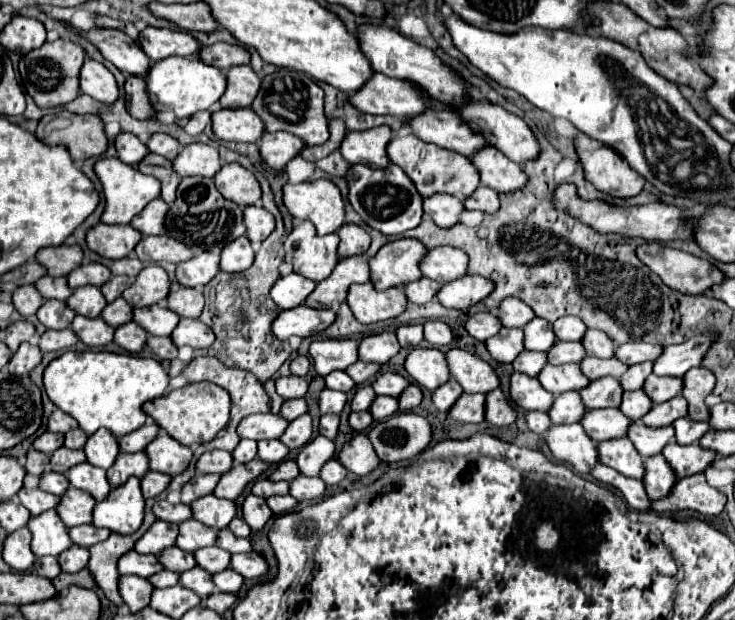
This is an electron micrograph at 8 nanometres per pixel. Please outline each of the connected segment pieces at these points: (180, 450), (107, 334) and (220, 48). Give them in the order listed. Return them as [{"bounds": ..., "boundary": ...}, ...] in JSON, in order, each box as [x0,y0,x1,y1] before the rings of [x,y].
[{"bounds":[145,431,193,475],"boundary":[[[161,431],[161,435],[157,435],[157,439],[153,439],[153,443],[149,443],[149,447],[145,447],[145,455],[149,457],[151,471],[177,475],[177,473],[185,471],[193,453],[189,447],[177,443],[165,431]]]},{"bounds":[71,315,115,347],"boundary":[[[75,315],[71,329],[79,337],[79,341],[83,341],[89,347],[101,347],[101,345],[111,343],[113,331],[115,331],[101,317],[89,319],[89,317],[83,317],[83,315]]]},{"bounds":[199,43,249,71],"boundary":[[[213,43],[199,49],[199,59],[207,65],[219,67],[221,71],[227,71],[233,65],[247,65],[249,53],[241,45],[229,45],[229,43]]]}]

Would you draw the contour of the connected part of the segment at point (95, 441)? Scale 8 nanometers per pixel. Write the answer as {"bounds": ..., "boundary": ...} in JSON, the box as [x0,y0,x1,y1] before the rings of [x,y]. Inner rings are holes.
{"bounds":[83,429,119,469],"boundary":[[[97,429],[93,435],[89,435],[83,451],[85,451],[85,457],[91,465],[101,467],[101,469],[109,469],[119,453],[119,445],[117,445],[117,439],[113,437],[111,431]]]}

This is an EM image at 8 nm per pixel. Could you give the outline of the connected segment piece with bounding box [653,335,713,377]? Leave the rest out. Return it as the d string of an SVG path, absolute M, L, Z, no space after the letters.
M701 335L693 337L681 345L669 345L663 347L661 359L655 359L653 373L655 375L671 375L671 377L683 377L691 367L699 367L705 351L709 349L713 337Z

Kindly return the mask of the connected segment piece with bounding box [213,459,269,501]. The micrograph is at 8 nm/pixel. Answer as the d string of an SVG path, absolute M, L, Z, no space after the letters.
M253 459L253 461L249 461L249 465L245 465L245 463L243 465L233 465L225 475L221 475L213 493L217 497L225 497L225 499L233 501L243 493L245 485L255 481L263 471L267 471L267 467L269 465L263 463L261 459Z

